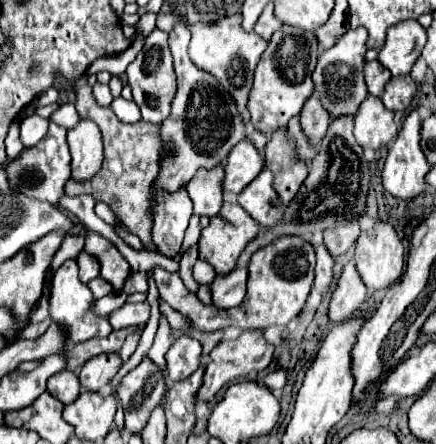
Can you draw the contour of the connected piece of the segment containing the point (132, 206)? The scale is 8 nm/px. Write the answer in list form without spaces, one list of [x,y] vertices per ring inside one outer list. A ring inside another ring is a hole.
[[[87,74],[77,80],[75,88],[79,90],[77,94],[77,112],[81,118],[89,118],[97,122],[103,134],[103,144],[105,144],[105,160],[97,176],[93,180],[69,180],[65,184],[65,194],[67,196],[79,196],[79,194],[91,194],[95,200],[101,200],[111,206],[111,210],[117,214],[119,222],[127,226],[129,232],[137,234],[147,246],[147,250],[155,250],[155,244],[151,240],[151,220],[149,220],[149,192],[151,184],[157,178],[159,170],[159,154],[161,154],[161,138],[159,138],[159,124],[149,124],[149,122],[135,122],[135,124],[123,124],[111,106],[99,106],[93,88],[87,82]]]

